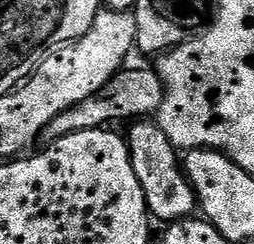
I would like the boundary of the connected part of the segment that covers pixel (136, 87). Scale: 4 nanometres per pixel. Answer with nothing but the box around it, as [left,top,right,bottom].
[46,67,164,141]

